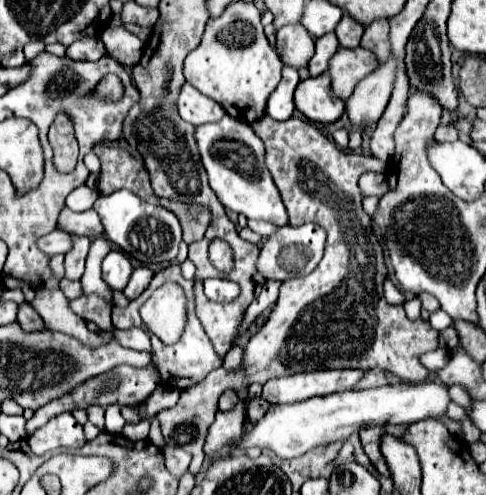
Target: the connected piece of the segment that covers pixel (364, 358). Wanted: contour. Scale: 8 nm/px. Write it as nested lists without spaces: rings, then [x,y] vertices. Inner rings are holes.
[[[265,114],[255,125],[251,125],[253,131],[263,139],[265,149],[267,149],[267,167],[273,175],[273,181],[281,193],[283,205],[289,215],[289,225],[299,227],[307,221],[313,221],[321,225],[327,233],[327,243],[325,243],[325,255],[317,269],[309,273],[307,277],[301,279],[289,279],[283,281],[279,289],[279,301],[275,303],[267,323],[261,327],[257,335],[253,335],[245,347],[243,353],[243,367],[227,373],[225,369],[215,369],[211,371],[201,383],[191,385],[181,391],[181,397],[175,407],[163,409],[157,413],[157,421],[161,425],[161,433],[165,439],[165,445],[177,445],[183,447],[193,455],[189,471],[193,475],[199,473],[205,453],[203,453],[203,443],[209,425],[215,419],[217,413],[217,399],[225,389],[241,389],[243,385],[251,383],[267,383],[269,379],[277,377],[287,377],[295,373],[305,373],[305,371],[323,371],[323,369],[381,369],[387,373],[397,375],[403,381],[409,383],[421,383],[427,379],[429,371],[421,365],[419,357],[427,351],[437,349],[437,331],[429,325],[429,321],[417,319],[409,321],[403,305],[389,305],[383,297],[383,281],[387,277],[387,267],[385,267],[385,257],[383,249],[369,227],[369,215],[361,207],[361,189],[357,185],[361,173],[365,171],[375,171],[375,173],[385,173],[387,165],[379,161],[377,157],[367,157],[367,155],[357,155],[351,151],[341,151],[335,147],[313,123],[301,121],[301,119],[287,119],[287,121],[275,121]],[[335,199],[341,199],[341,205],[333,205]]]

